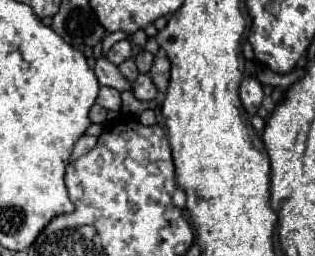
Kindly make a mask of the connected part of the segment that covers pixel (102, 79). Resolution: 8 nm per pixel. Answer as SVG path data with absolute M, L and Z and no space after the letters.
M98 58L98 60L96 60L94 74L96 74L100 86L110 86L110 88L116 88L118 92L130 90L130 82L126 82L126 80L122 78L122 74L118 72L118 68L116 68L112 62L108 62L106 58Z

